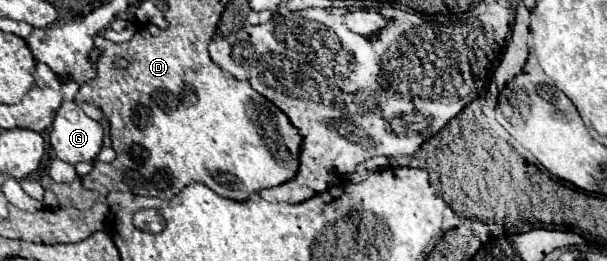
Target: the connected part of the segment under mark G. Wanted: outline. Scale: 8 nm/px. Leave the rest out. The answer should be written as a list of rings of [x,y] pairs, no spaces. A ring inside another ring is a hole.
[[[63,100],[49,130],[49,142],[67,164],[93,162],[103,146],[103,128],[97,120],[91,120],[81,106]]]

